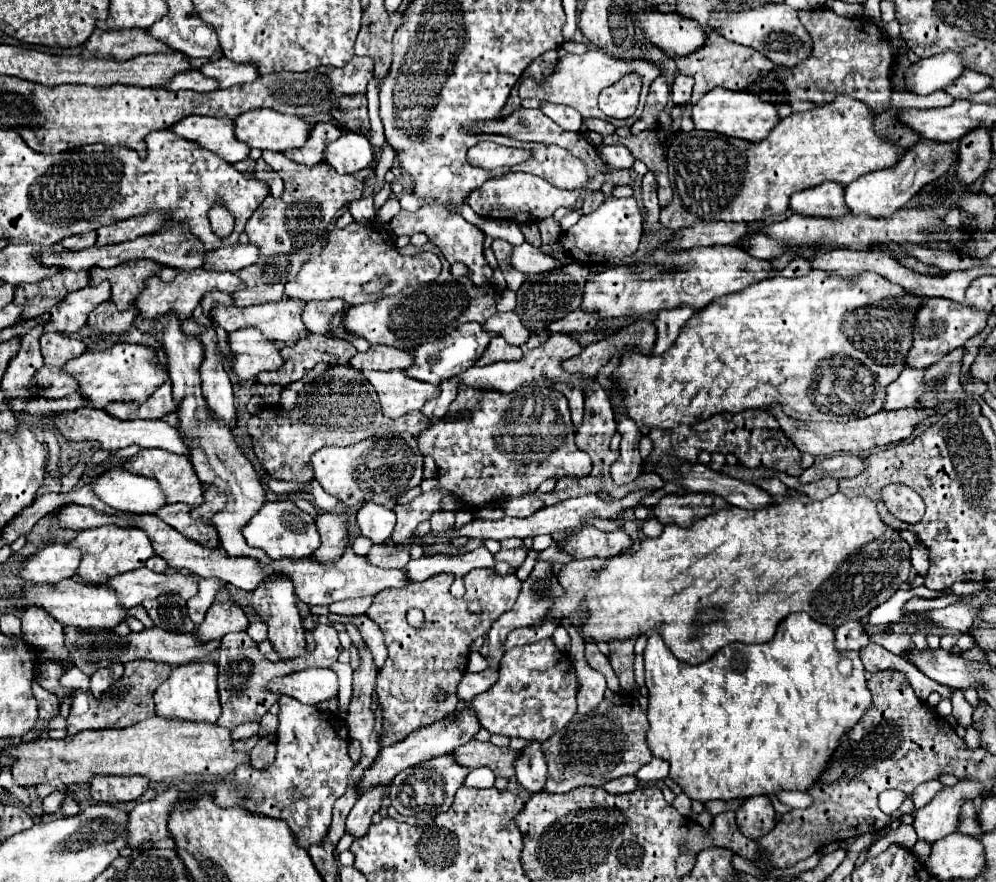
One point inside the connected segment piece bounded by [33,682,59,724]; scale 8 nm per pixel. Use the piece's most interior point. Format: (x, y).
(48, 704)

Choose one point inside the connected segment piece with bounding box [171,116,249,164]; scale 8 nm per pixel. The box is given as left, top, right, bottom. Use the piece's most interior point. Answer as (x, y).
(215, 134)

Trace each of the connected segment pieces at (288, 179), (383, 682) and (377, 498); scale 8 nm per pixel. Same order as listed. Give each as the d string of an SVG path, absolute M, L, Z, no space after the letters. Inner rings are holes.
M263 152L263 160L283 178L285 190L279 198L267 196L263 204L253 212L247 222L247 236L259 248L259 260L245 270L239 270L245 290L231 294L233 306L245 308L251 304L277 302L283 298L283 288L301 266L313 256L321 254L327 234L335 228L335 218L339 218L353 200L359 200L363 194L363 184L355 176L341 176L331 166L319 162L315 166L301 166L281 152Z
M439 574L437 578L429 578L429 582L383 590L373 598L373 604L367 610L369 618L381 628L389 650L389 658L379 670L375 686L375 694L383 708L381 746L405 740L411 732L451 716L459 702L457 684L467 666L469 646L475 638L487 632L451 632L459 622L459 608L455 598L449 594L453 580L451 574ZM409 608L419 608L425 614L421 628L413 628L405 622ZM437 690L445 690L445 702L435 700Z
M409 432L367 438L347 448L321 448L311 456L311 468L313 478L323 486L323 490L349 508L365 502L393 508L407 490L419 486L423 480L423 456L417 450L417 440Z

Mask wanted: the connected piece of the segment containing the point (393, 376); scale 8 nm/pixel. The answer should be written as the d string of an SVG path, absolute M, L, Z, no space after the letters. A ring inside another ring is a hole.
M363 370L363 374L377 390L381 410L387 418L399 418L407 412L421 410L427 400L437 398L437 394L441 394L441 386L413 380L403 370Z

